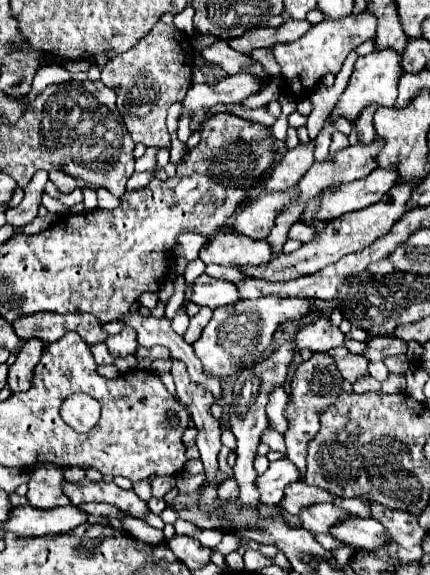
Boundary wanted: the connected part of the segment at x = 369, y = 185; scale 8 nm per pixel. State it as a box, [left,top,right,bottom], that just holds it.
[314,168,396,222]

